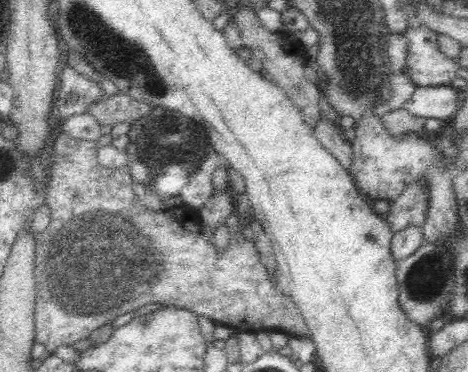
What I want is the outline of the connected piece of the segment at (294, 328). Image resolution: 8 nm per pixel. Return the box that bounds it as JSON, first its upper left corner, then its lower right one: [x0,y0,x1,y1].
[33,132,310,354]

